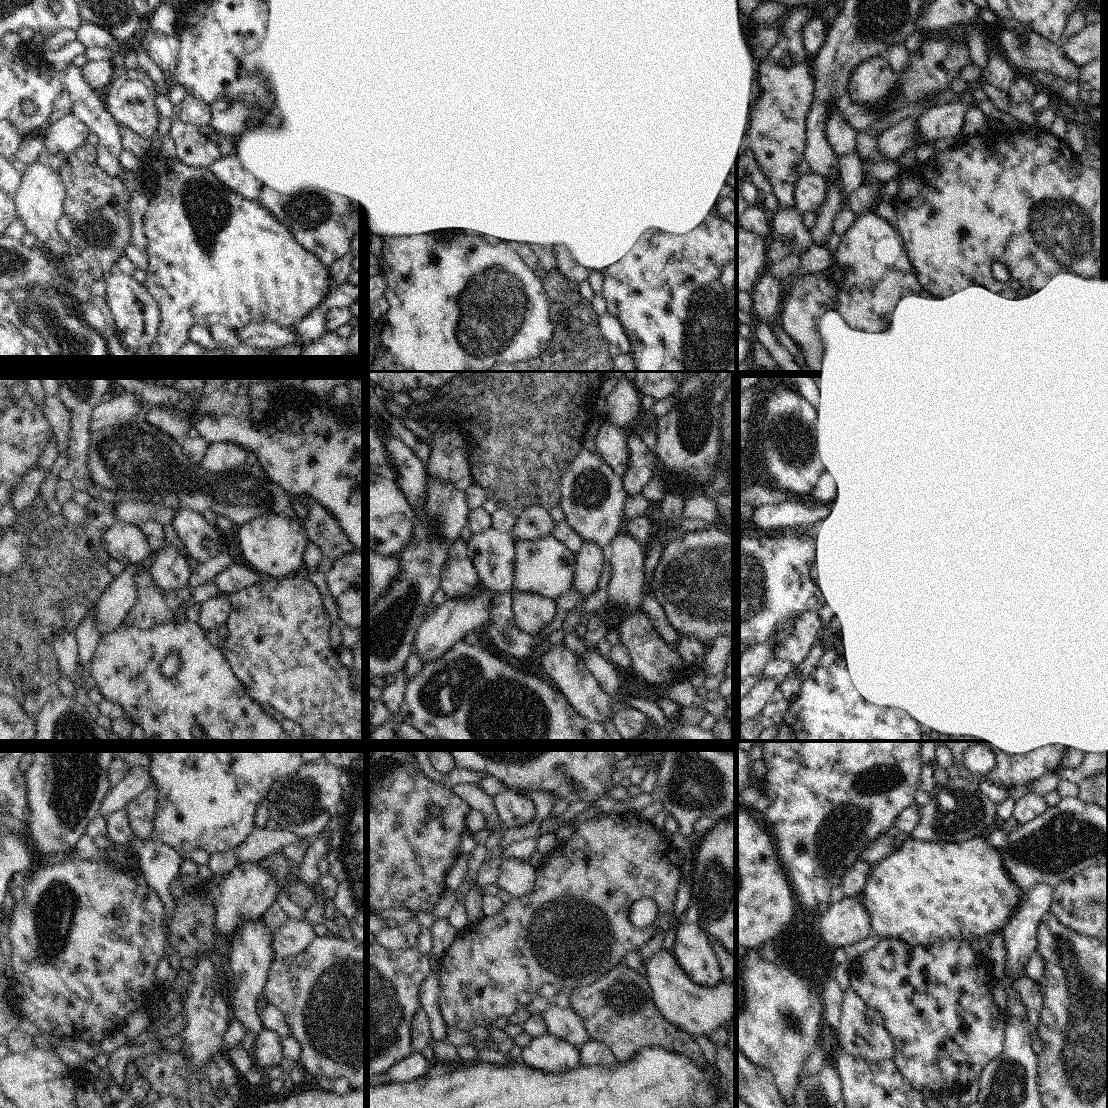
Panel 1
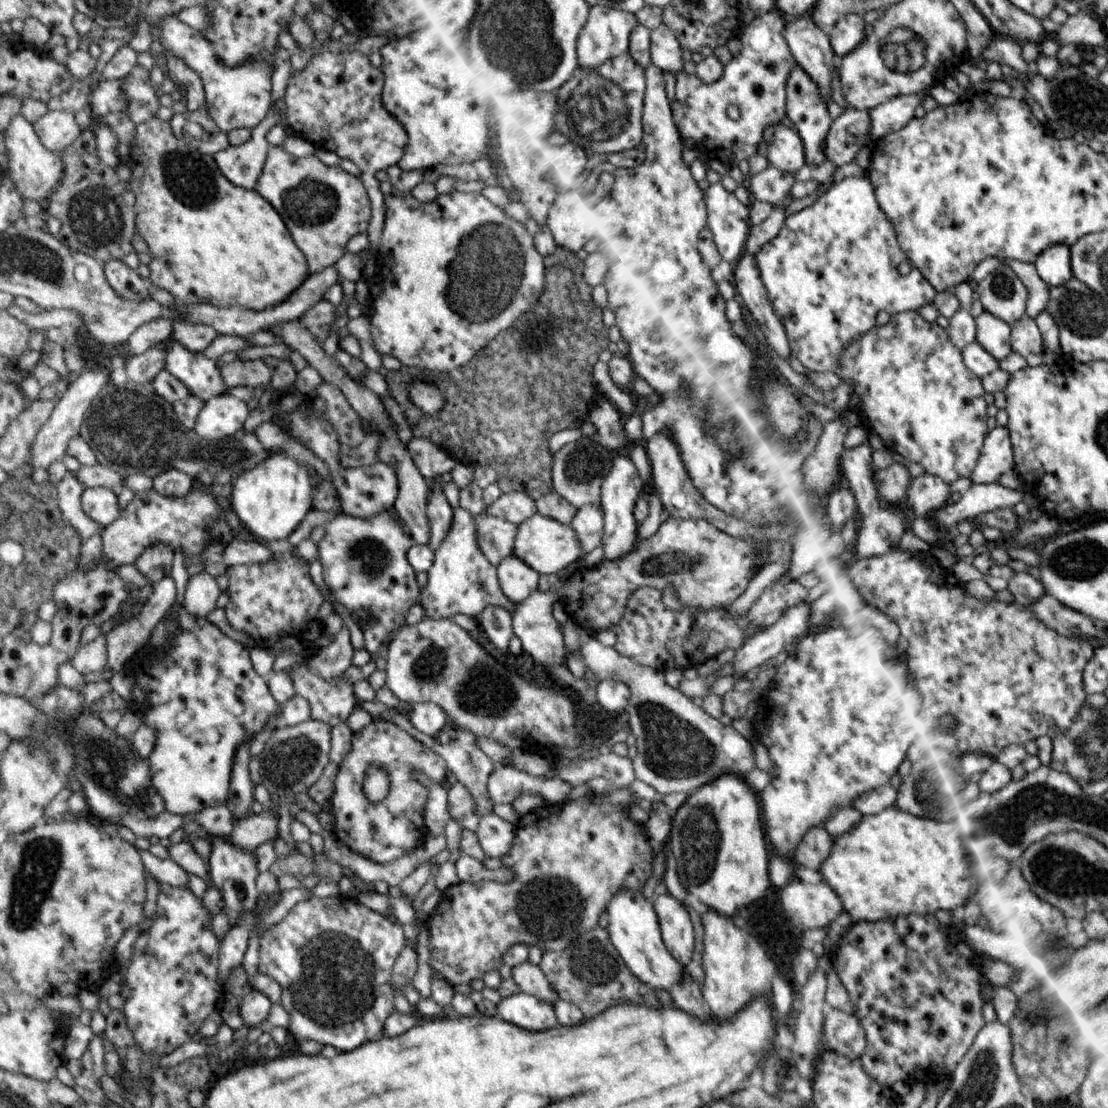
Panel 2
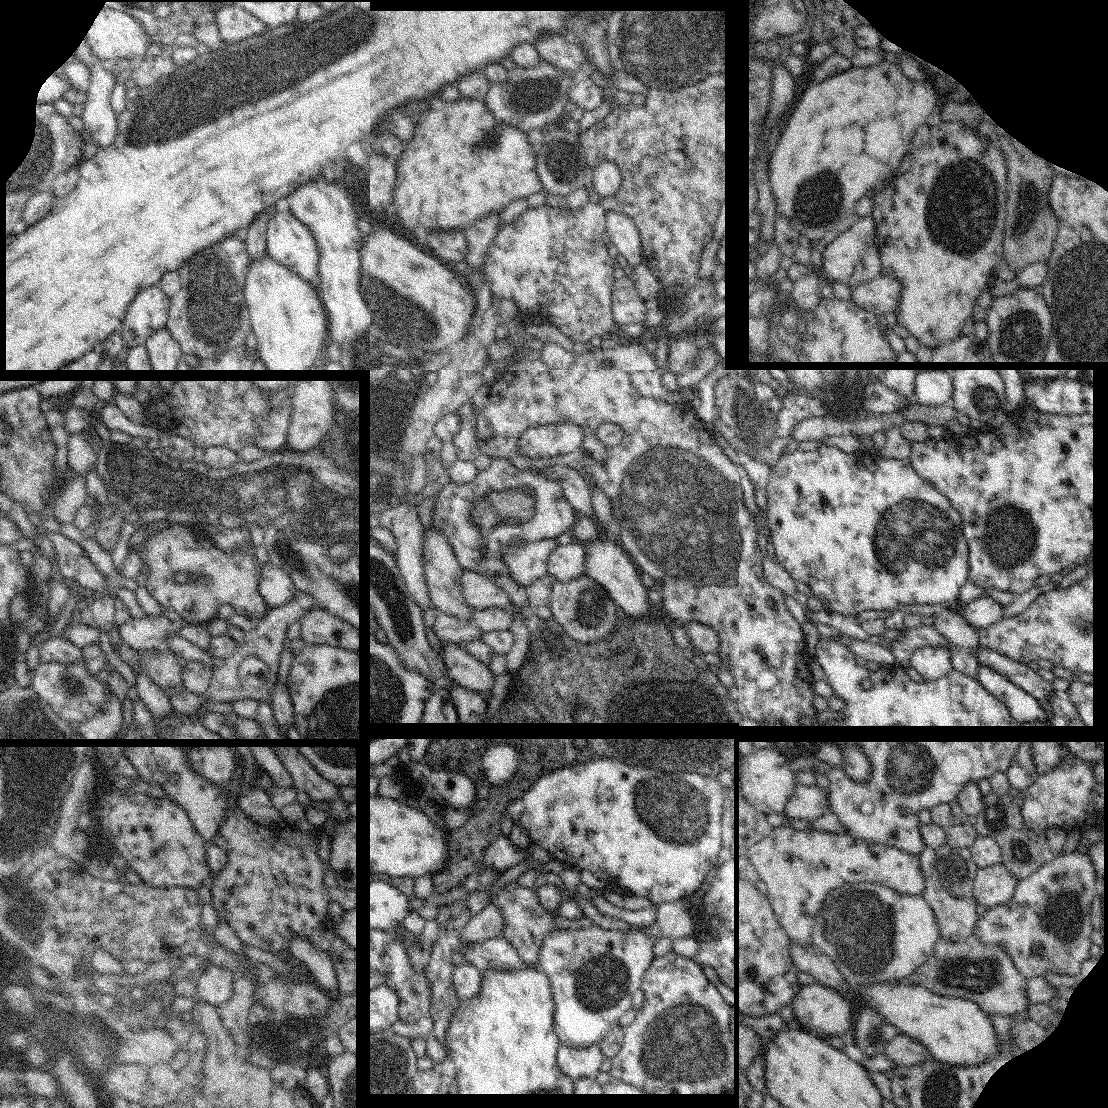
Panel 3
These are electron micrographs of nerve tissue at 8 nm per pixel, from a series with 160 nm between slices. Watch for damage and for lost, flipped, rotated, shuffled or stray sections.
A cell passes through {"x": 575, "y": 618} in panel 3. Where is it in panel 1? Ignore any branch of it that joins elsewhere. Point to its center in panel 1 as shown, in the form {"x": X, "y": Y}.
{"x": 593, "y": 499}

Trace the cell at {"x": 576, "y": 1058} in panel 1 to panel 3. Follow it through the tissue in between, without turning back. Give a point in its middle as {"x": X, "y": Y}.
{"x": 149, "y": 309}

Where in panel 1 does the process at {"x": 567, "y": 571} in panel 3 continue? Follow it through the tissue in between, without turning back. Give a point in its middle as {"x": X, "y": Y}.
{"x": 591, "y": 559}

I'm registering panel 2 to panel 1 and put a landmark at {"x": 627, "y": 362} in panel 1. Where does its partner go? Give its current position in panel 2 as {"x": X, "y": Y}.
{"x": 620, "y": 334}

